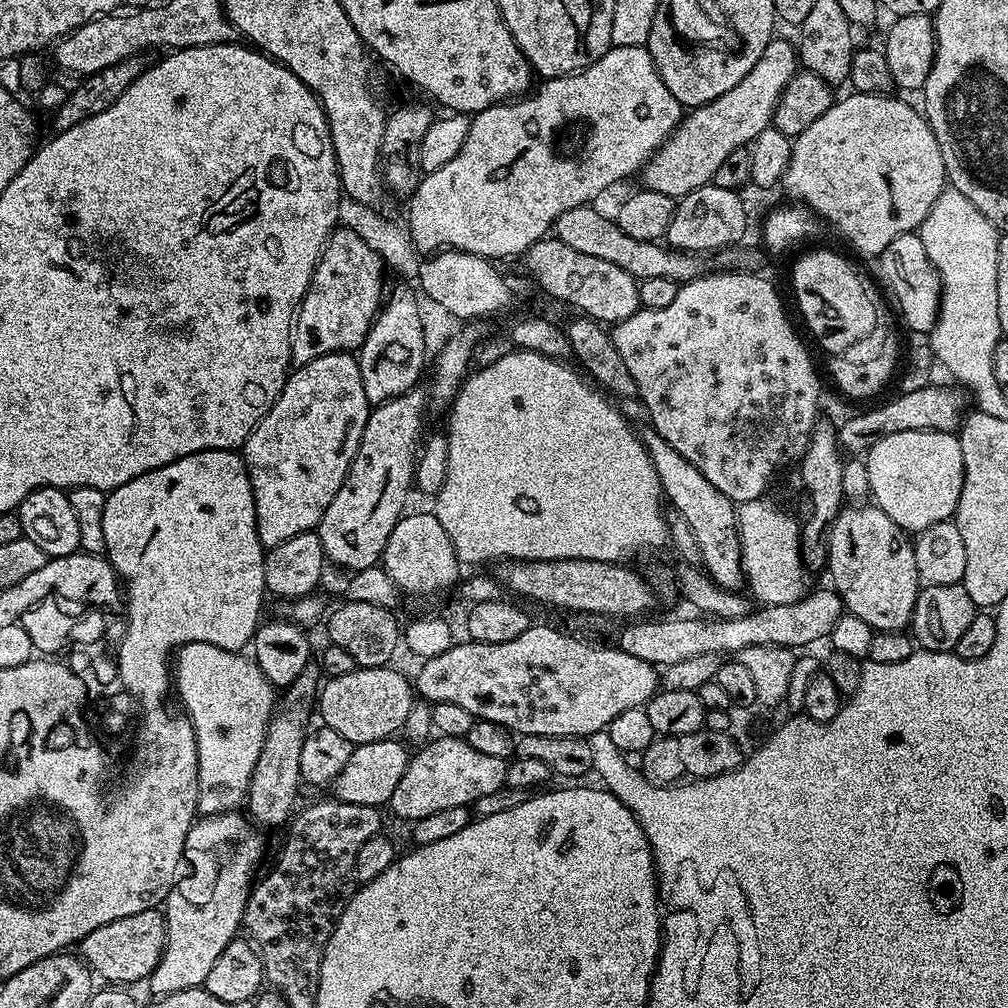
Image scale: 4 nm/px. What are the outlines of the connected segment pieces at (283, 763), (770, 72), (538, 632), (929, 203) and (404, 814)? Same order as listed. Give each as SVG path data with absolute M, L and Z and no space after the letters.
M309 662L306 670L302 670L302 674L298 674L298 678L294 678L294 682L283 689L272 717L268 719L262 754L258 756L258 762L254 766L246 797L247 815L265 829L276 828L279 824L287 825L297 807L296 795L299 794L300 788L302 789L298 770L302 758L302 742L310 731L308 719L314 716L314 701L321 684L319 663Z
M773 38L758 62L751 64L744 72L738 86L726 90L722 98L714 98L714 102L691 109L681 119L680 125L669 134L668 141L644 164L643 187L679 198L698 190L703 184L712 183L718 166L734 150L747 148L754 138L758 138L758 134L762 134L762 130L772 127L772 115L778 106L778 98L782 98L797 70L798 52L793 41L791 44L788 40Z
M533 623L526 630L526 634L518 634L518 638L511 642L498 642L497 644L478 644L475 642L453 643L450 650L438 654L434 658L423 661L414 675L414 688L418 693L419 699L428 701L429 704L441 704L442 702L454 702L454 706L462 706L462 710L470 710L470 714L476 720L489 720L490 722L500 723L504 728L508 728L513 734L525 736L526 734L546 734L547 736L582 736L587 738L595 732L602 732L607 729L608 724L622 714L622 710L631 708L642 708L648 701L656 695L658 685L656 685L657 665L650 662L642 662L642 658L634 658L634 654L626 654L621 648L609 646L603 648L600 644L587 644L580 640L579 635L569 634L567 631L559 632L556 628L547 628L544 624Z
M853 91L851 95L845 100L837 99L830 106L830 110L826 110L826 114L822 114L822 118L817 118L813 124L806 126L806 130L802 130L802 134L794 137L790 166L786 166L784 171L782 189L784 188L785 194L789 196L787 198L789 201L799 202L826 220L835 231L837 228L862 255L876 258L886 250L886 246L890 246L890 242L894 242L894 238L898 238L907 232L916 232L920 223L926 218L926 214L930 214L934 202L938 202L938 194L942 194L946 187L944 163L942 162L942 150L938 146L938 138L934 138L934 130L917 109L916 113L906 101L895 100L892 94Z
M440 736L429 739L419 750L420 753L409 759L401 781L389 798L387 807L405 822L421 820L437 810L449 806L470 806L486 794L505 787L504 779L508 765L502 757L494 757L476 750L467 739L459 736Z

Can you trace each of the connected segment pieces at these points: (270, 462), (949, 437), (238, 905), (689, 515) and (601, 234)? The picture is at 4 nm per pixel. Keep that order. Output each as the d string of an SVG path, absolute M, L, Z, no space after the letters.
M331 352L289 371L274 406L256 423L242 445L244 465L254 490L258 538L265 549L286 542L286 538L294 538L294 534L313 531L319 525L326 506L330 506L334 494L342 490L354 454L358 454L358 442L362 442L369 411L366 390L362 390L360 361L352 352Z
M902 430L898 434L886 434L886 438L882 438L879 442L869 448L866 453L866 461L869 470L869 490L870 496L875 507L881 508L887 516L898 525L899 528L904 529L909 534L919 534L924 528L934 526L935 524L942 524L951 521L956 515L956 507L958 500L962 494L962 484L964 482L964 459L962 458L962 446L960 445L960 437L956 432L935 432L934 430Z
M239 811L223 812L217 816L197 819L186 834L183 859L186 871L173 884L167 900L162 905L164 921L168 927L166 946L160 964L154 966L152 975L146 981L147 987L152 987L153 997L169 996L178 990L201 987L206 974L210 974L214 961L218 959L218 954L222 954L228 943L237 939L244 923L244 908L248 904L248 894L252 891L258 876L256 867L264 856L263 834L265 835L247 815Z
M650 426L641 427L638 432L640 441L650 454L650 462L654 462L654 474L658 474L660 491L663 499L683 518L686 526L694 534L701 551L703 571L717 588L725 590L740 590L745 587L744 567L740 557L739 522L737 520L737 505L732 503L722 490L718 490L704 477L662 434L658 434Z
M591 206L566 210L557 218L554 225L555 239L561 240L573 250L582 254L591 254L594 258L606 258L606 262L614 262L614 266L622 266L626 274L635 276L637 281L646 278L670 278L677 282L696 279L697 257L691 252L677 252L663 243L654 240L630 238L616 225L615 220L600 218Z

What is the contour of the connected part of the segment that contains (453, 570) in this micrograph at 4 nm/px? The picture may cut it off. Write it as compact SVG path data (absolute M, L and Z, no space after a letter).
M435 511L411 512L401 516L394 530L390 530L382 567L405 597L436 596L447 588L455 589L461 579L462 565L450 542L450 534L442 530L442 522L438 522Z

